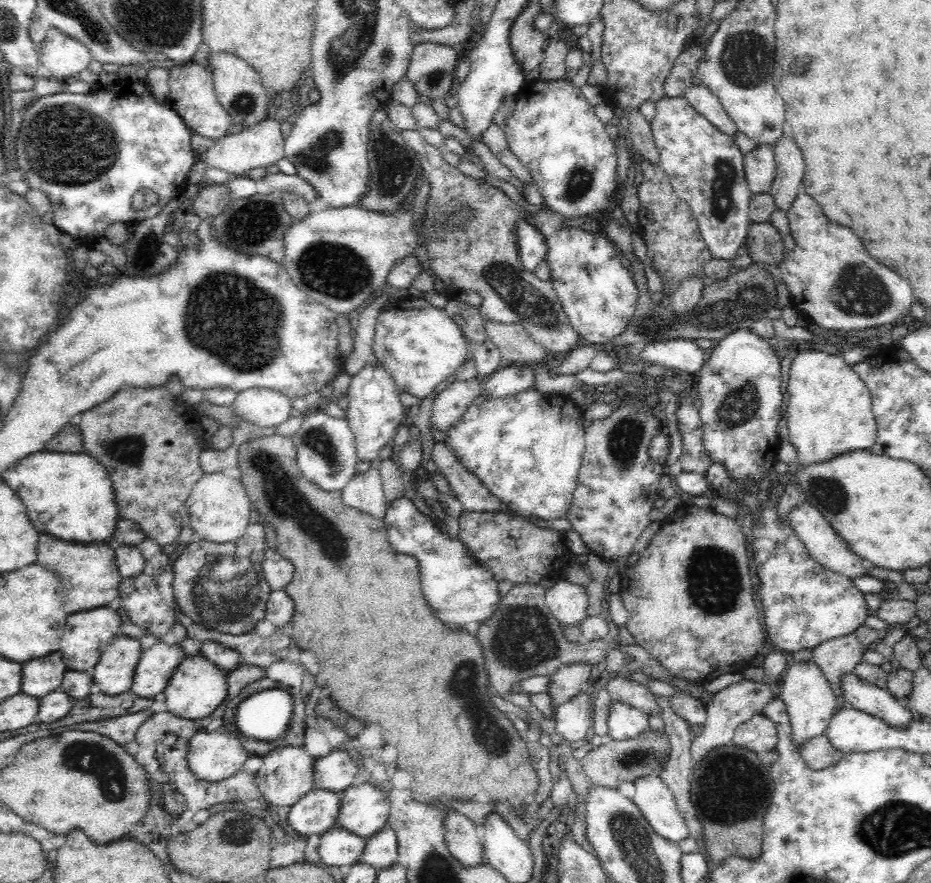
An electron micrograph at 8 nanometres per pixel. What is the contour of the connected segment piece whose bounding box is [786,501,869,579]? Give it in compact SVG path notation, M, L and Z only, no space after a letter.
M804 501L802 504L798 504L795 509L787 514L786 518L788 518L788 525L794 531L794 535L799 538L800 542L804 543L809 555L816 559L821 566L825 566L827 569L850 579L866 574L869 565L848 548L848 545L830 527L830 523L824 519L820 511L816 510L808 502Z

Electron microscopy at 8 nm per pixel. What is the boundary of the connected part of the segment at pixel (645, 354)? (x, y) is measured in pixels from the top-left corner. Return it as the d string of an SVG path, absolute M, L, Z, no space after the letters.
M676 338L667 343L652 342L644 345L640 358L646 360L647 364L659 364L667 370L692 374L699 372L708 355L694 340Z

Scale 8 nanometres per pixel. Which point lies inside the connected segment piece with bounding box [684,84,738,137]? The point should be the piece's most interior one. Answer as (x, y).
(704, 102)

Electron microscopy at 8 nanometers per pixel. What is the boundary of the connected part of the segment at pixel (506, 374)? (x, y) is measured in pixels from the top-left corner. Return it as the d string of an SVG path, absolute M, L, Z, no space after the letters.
M509 366L498 368L486 377L482 384L482 395L488 397L504 397L507 394L516 394L534 385L534 377L530 366Z

